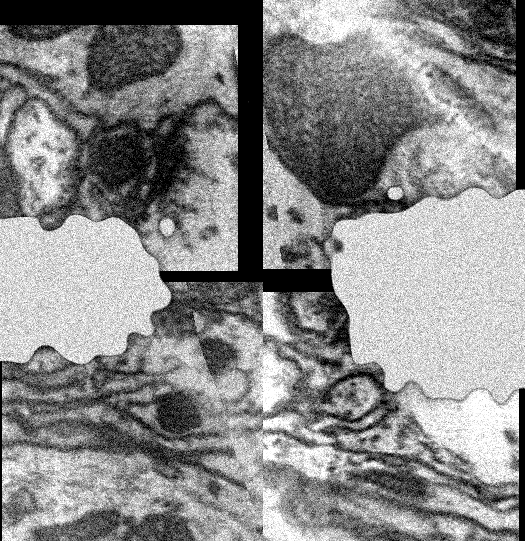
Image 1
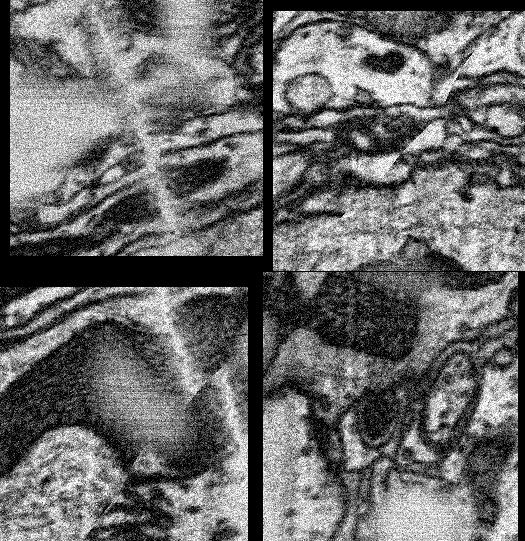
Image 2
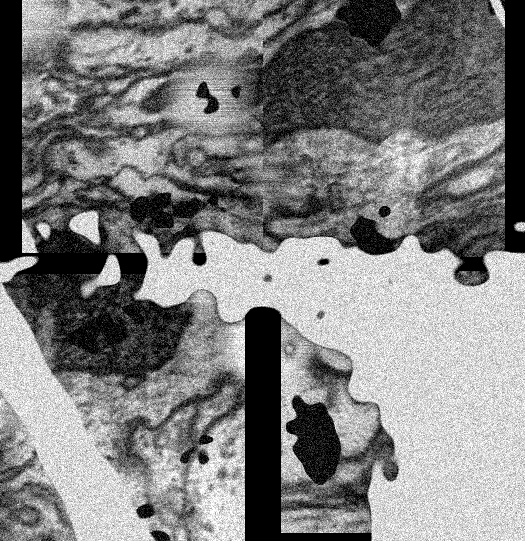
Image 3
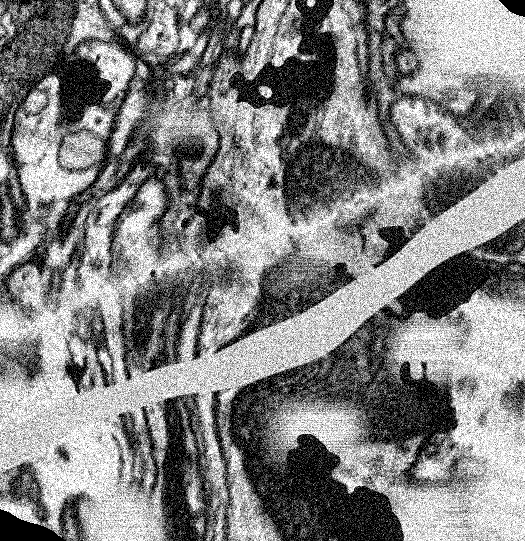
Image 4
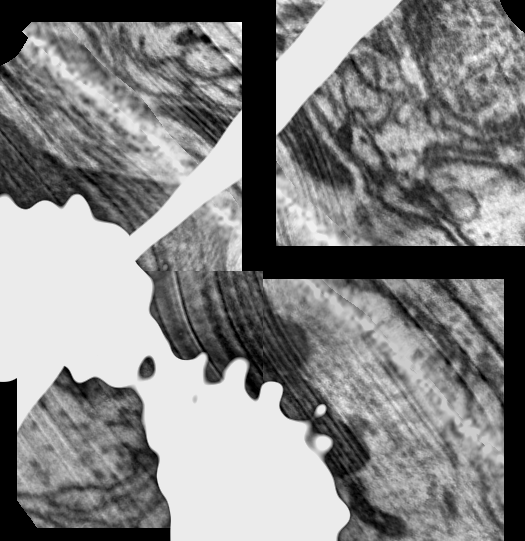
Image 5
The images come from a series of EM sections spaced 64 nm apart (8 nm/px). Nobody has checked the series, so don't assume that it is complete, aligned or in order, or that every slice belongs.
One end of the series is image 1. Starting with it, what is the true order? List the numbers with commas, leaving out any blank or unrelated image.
1, 4, 2, 5, 3

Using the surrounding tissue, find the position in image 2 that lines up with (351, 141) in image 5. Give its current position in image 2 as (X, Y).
(206, 133)

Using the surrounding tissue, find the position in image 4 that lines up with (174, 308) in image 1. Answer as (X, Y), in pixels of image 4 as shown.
(65, 103)

